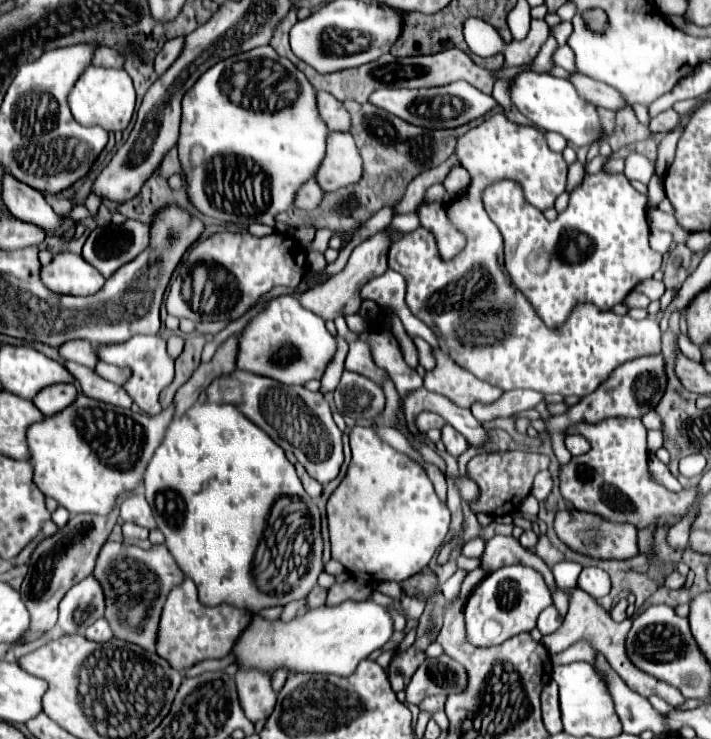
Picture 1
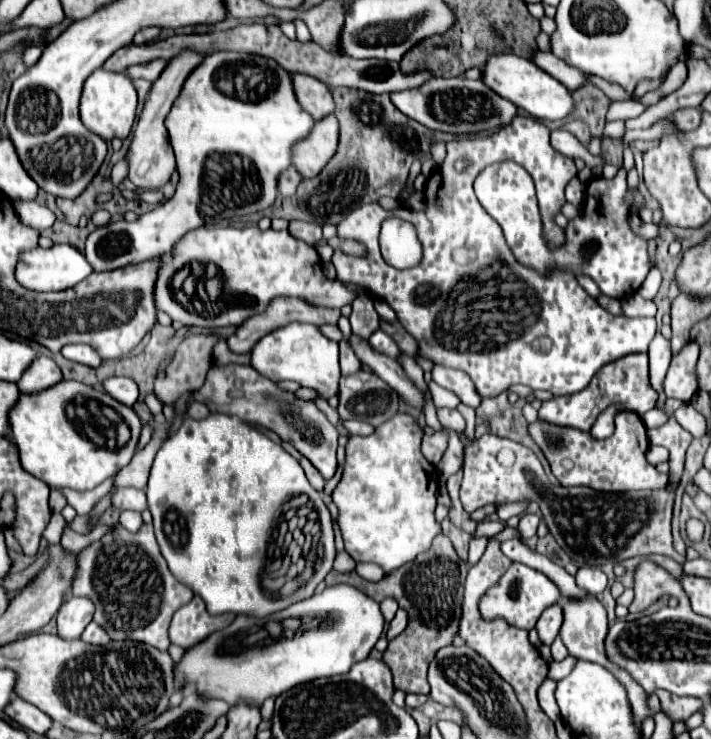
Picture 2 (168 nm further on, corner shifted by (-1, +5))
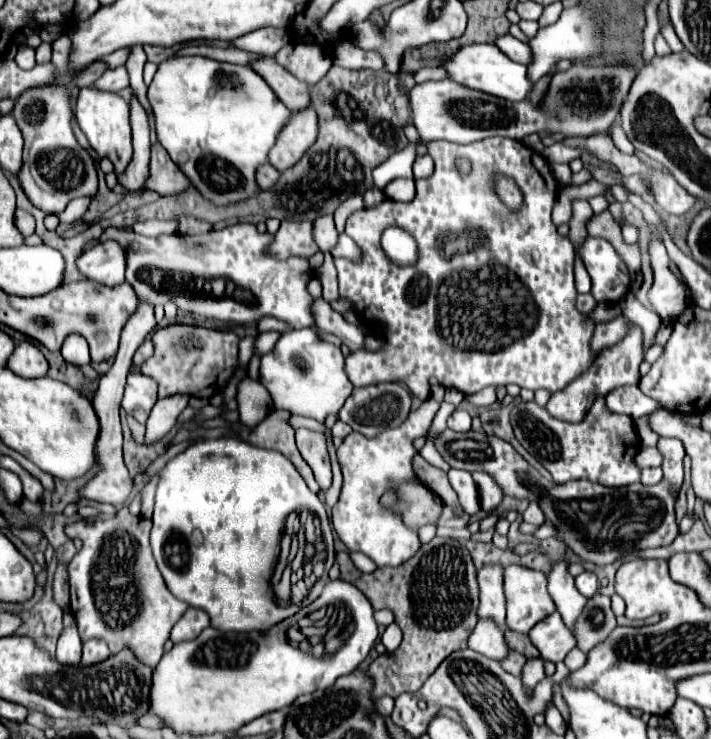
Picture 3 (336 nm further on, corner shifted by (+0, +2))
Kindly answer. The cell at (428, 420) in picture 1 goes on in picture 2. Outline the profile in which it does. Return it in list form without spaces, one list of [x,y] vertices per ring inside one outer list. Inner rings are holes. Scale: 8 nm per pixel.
[[[438,409],[438,419],[444,427],[454,429],[454,431],[464,431],[464,427],[466,427],[466,421],[458,413],[458,409]]]

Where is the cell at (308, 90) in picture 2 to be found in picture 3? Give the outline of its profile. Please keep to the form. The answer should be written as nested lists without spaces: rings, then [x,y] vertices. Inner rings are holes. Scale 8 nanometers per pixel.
[[[265,56],[251,64],[255,72],[259,72],[267,84],[273,88],[273,92],[281,98],[281,102],[291,108],[293,112],[299,112],[303,108],[311,106],[311,86],[307,82],[297,80],[287,68],[275,62],[275,58]]]

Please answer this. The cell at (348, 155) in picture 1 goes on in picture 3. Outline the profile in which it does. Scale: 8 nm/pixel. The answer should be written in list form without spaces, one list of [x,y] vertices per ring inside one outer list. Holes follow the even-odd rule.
[[[305,108],[289,120],[289,124],[283,128],[277,144],[269,152],[269,162],[277,170],[289,170],[305,152],[317,142],[317,112],[313,108]]]

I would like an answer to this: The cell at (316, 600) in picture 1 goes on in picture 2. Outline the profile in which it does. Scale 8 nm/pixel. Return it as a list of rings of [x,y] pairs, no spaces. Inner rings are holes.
[[[438,533],[432,541],[432,547],[420,553],[414,561],[394,569],[394,573],[384,575],[378,583],[370,583],[362,579],[356,571],[340,573],[330,571],[326,575],[326,585],[334,583],[350,583],[374,601],[384,601],[392,597],[398,601],[402,609],[408,613],[408,627],[388,643],[388,649],[382,655],[382,661],[390,667],[394,677],[394,687],[404,693],[428,693],[430,685],[426,679],[426,671],[436,651],[452,645],[452,639],[458,633],[460,617],[462,617],[462,593],[464,581],[468,575],[468,563],[462,561],[444,533]]]

